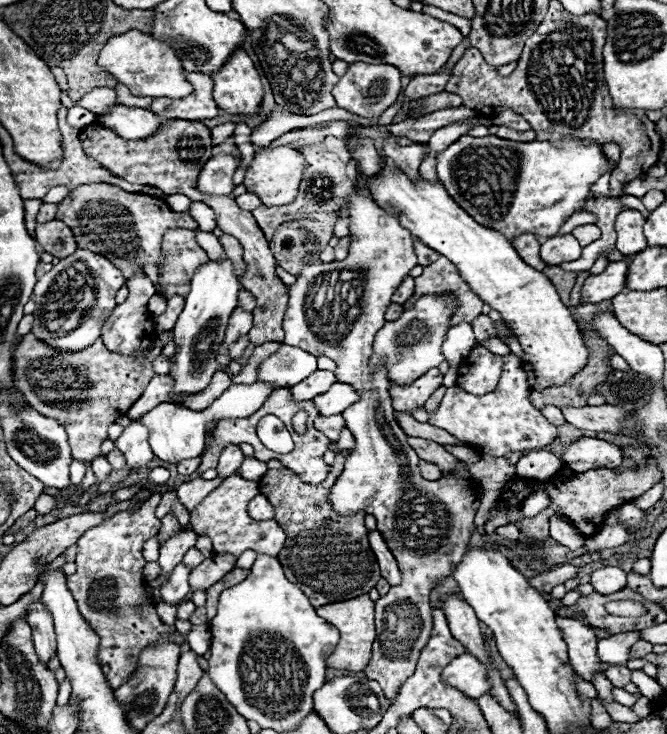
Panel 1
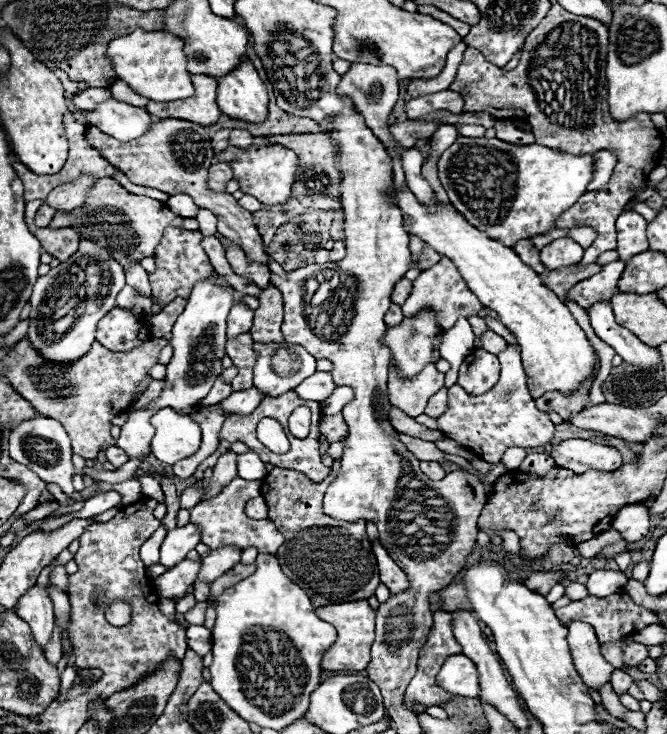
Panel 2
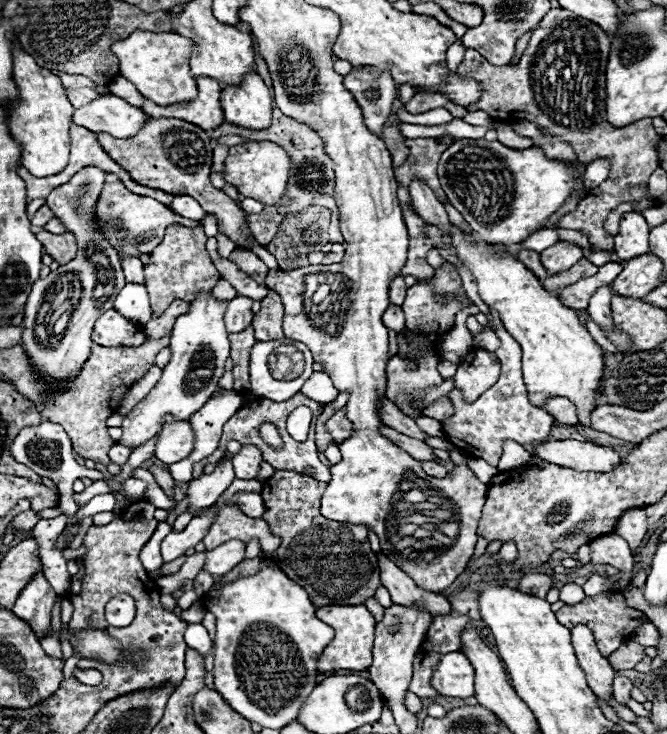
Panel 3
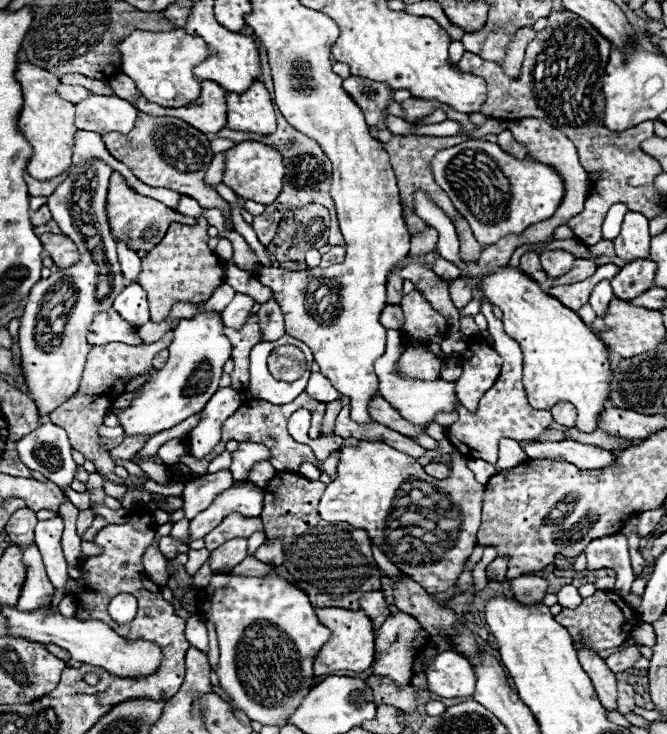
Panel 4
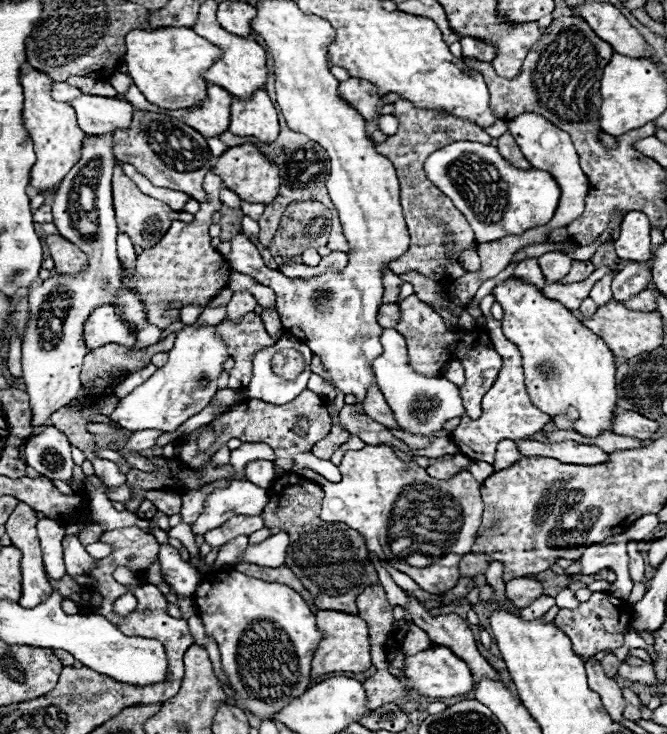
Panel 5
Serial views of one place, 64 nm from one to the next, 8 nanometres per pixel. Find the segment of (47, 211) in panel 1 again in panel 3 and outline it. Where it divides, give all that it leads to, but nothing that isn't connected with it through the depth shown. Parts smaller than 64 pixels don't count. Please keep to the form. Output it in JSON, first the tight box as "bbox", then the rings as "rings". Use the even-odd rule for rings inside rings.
{"bbox":[32,204,54,228],"rings":[[[44,204],[44,206],[42,206],[42,208],[36,212],[36,216],[32,218],[32,226],[40,226],[40,228],[42,228],[42,226],[44,226],[48,220],[52,220],[52,218],[54,218],[52,210],[50,210],[50,208]]]}

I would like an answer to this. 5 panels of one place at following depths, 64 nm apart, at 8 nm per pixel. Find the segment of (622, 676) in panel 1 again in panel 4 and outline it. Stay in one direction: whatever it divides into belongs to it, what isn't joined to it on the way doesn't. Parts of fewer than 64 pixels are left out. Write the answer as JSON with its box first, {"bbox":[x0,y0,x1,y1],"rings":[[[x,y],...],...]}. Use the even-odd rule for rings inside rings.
{"bbox":[618,682,634,714],"rings":[[[618,682],[618,712],[626,714],[634,708],[634,688],[628,682]]]}

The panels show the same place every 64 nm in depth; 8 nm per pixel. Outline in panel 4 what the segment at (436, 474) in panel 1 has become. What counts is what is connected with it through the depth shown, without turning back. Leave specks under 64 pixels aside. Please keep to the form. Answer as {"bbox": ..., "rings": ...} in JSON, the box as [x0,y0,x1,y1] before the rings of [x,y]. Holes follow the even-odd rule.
{"bbox":[424,462,450,480],"rings":[[[430,462],[428,466],[424,466],[424,470],[426,470],[430,476],[438,478],[438,480],[444,480],[444,478],[450,474],[450,470],[448,470],[446,464],[434,464],[434,462]]]}

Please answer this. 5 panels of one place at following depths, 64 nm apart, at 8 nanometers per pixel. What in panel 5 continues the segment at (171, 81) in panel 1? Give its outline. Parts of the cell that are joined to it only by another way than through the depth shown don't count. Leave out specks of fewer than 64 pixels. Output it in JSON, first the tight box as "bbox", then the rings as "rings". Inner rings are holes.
{"bbox":[126,28,220,110],"rings":[[[160,28],[160,30],[132,30],[126,36],[126,66],[128,76],[140,88],[148,102],[166,108],[180,110],[202,104],[206,100],[206,80],[200,76],[206,66],[212,66],[220,58],[220,50],[208,40],[200,38],[192,28]]]}

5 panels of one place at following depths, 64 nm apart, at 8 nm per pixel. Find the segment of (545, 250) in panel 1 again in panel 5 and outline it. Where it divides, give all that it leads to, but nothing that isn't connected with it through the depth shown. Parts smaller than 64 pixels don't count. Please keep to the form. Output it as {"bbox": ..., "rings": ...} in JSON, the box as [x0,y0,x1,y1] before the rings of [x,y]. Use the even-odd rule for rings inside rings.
{"bbox":[538,252,572,282],"rings":[[[546,252],[538,258],[540,268],[546,276],[548,282],[558,282],[560,278],[564,278],[564,274],[568,274],[572,258],[566,256],[564,252]]]}

